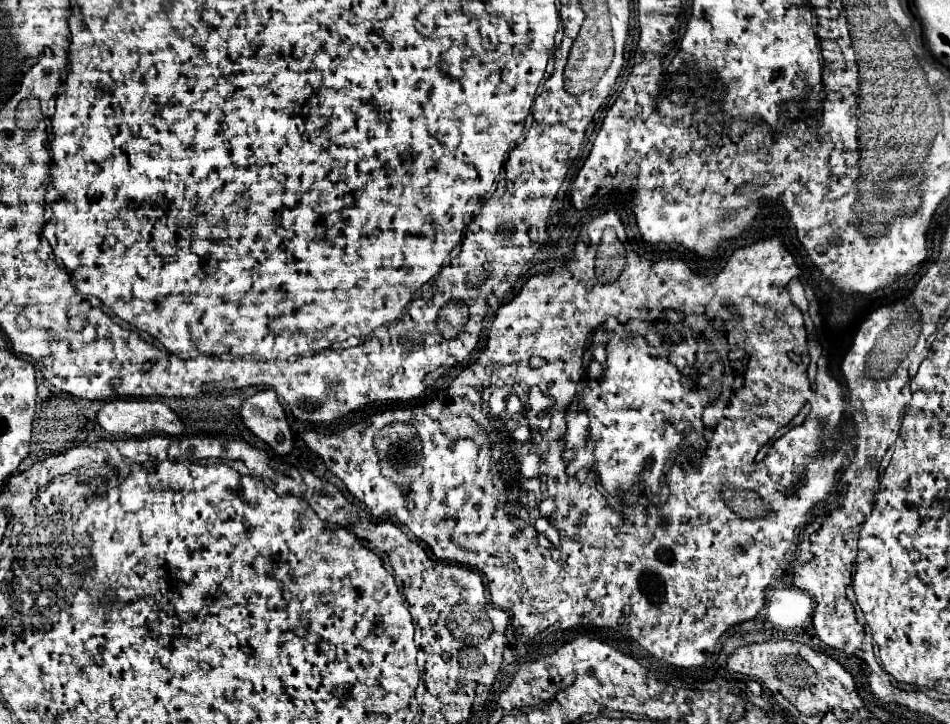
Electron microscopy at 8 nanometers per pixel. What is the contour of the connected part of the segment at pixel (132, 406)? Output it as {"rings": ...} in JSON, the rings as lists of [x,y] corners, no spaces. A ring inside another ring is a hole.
{"rings":[[[110,400],[98,412],[98,424],[108,434],[130,434],[130,436],[148,436],[148,434],[164,434],[178,436],[182,432],[180,418],[158,400]]]}

